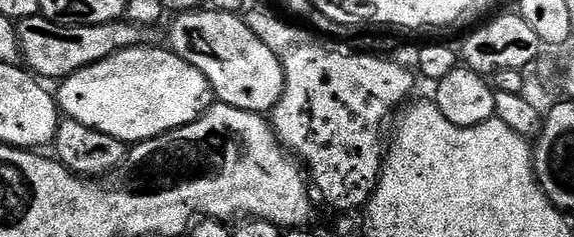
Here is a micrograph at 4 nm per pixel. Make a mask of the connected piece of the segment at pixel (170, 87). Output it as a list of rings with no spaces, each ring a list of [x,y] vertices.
[[[141,45],[125,51],[114,53],[86,69],[78,69],[69,79],[59,84],[58,106],[67,118],[78,121],[98,133],[106,133],[106,137],[114,137],[119,143],[135,145],[166,134],[179,127],[198,121],[207,113],[214,102],[210,81],[190,61],[178,57],[176,52],[164,47],[148,47]]]

